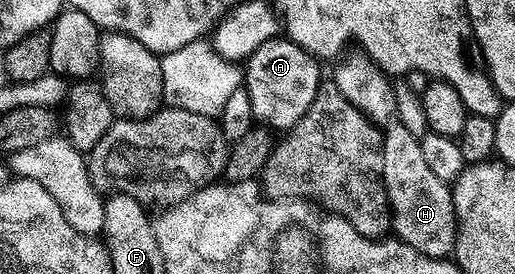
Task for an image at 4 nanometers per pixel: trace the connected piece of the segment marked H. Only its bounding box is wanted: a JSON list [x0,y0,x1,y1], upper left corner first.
[333,51,457,258]

